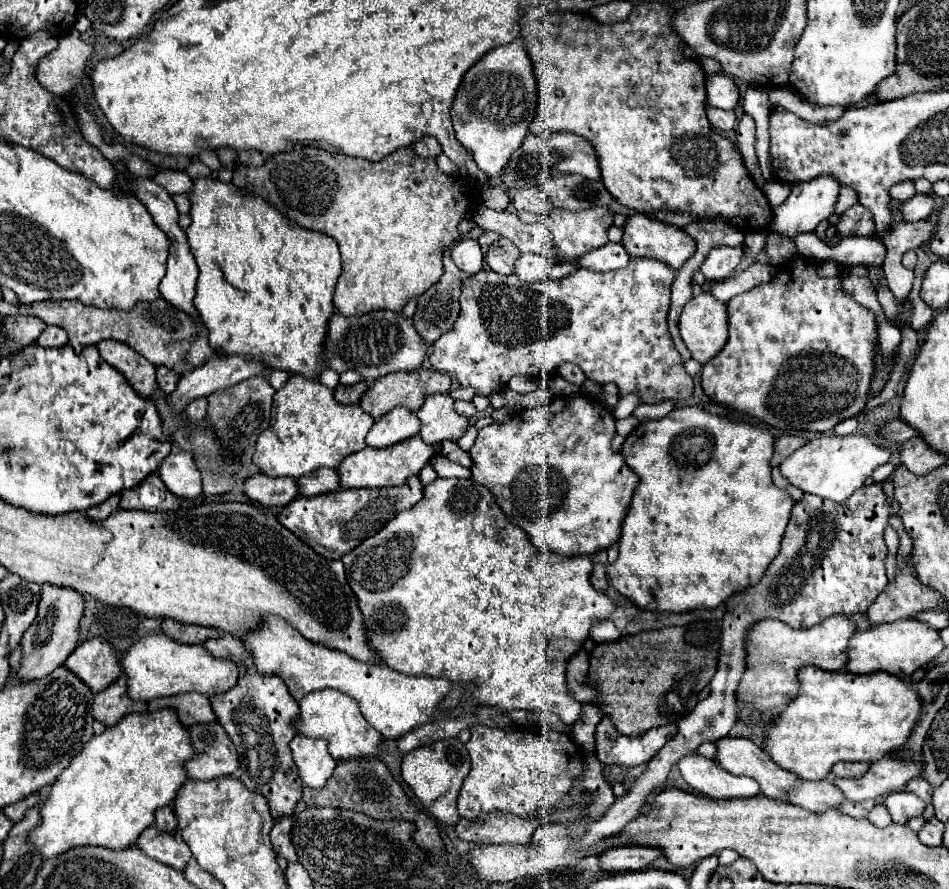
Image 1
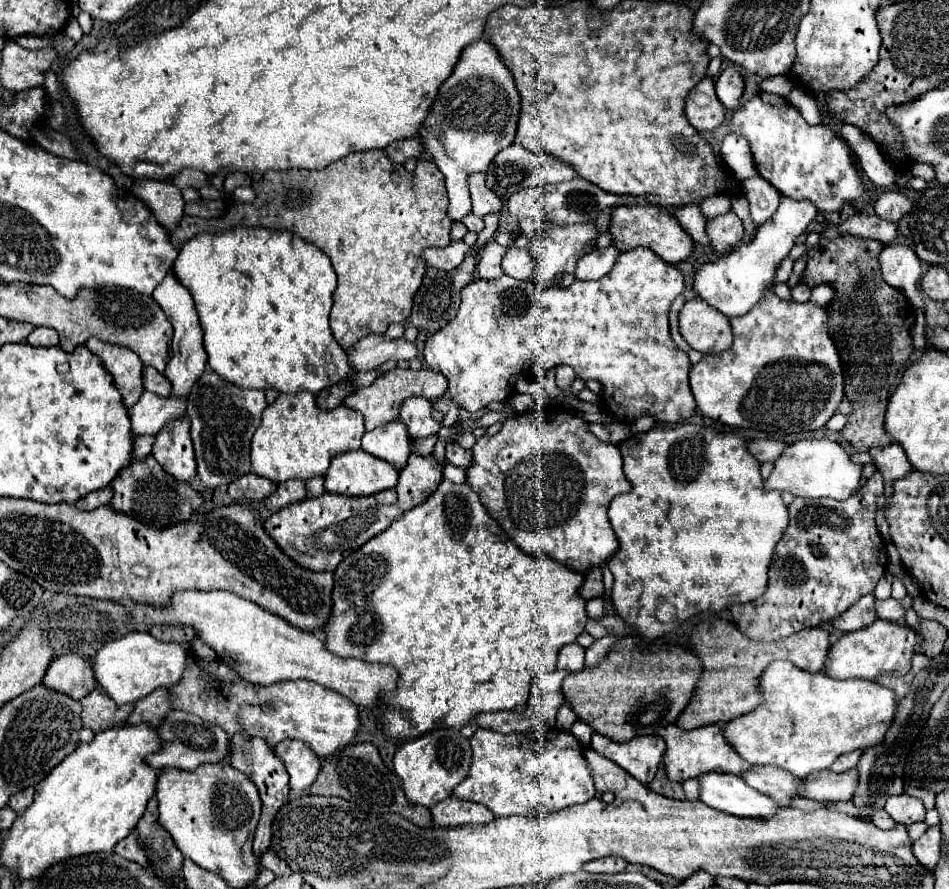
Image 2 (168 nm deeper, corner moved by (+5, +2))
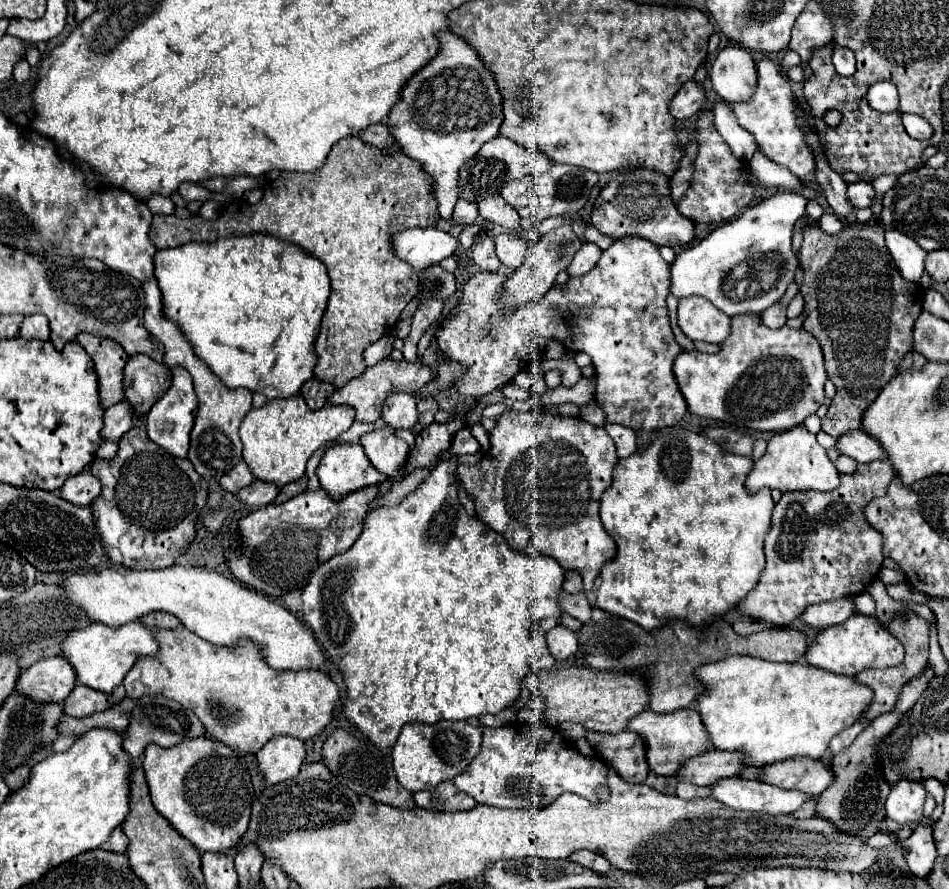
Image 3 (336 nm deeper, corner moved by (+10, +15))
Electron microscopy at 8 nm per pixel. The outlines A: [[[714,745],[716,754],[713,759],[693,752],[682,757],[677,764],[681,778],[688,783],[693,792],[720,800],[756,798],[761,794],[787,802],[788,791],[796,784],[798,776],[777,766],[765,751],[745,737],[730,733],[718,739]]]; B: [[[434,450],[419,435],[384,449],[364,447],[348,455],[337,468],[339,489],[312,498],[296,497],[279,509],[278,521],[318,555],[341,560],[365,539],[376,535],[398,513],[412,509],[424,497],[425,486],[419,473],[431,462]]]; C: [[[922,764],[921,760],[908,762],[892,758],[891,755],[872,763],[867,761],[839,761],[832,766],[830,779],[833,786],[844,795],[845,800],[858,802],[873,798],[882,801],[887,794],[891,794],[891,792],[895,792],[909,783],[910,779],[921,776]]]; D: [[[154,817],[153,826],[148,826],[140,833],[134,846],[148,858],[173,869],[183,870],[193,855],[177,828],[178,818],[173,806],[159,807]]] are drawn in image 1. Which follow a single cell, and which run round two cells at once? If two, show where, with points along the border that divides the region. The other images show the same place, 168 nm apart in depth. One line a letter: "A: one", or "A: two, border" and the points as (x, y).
A: two, border (713, 759), (717, 765), (733, 774), (749, 776), (756, 783), (761, 793)
B: two, border (418, 475), (410, 476), (397, 486), (340, 488)
C: two, border (870, 763), (861, 775), (853, 775), (851, 777), (832, 775)
D: two, border (152, 826), (161, 833), (169, 832), (176, 828)

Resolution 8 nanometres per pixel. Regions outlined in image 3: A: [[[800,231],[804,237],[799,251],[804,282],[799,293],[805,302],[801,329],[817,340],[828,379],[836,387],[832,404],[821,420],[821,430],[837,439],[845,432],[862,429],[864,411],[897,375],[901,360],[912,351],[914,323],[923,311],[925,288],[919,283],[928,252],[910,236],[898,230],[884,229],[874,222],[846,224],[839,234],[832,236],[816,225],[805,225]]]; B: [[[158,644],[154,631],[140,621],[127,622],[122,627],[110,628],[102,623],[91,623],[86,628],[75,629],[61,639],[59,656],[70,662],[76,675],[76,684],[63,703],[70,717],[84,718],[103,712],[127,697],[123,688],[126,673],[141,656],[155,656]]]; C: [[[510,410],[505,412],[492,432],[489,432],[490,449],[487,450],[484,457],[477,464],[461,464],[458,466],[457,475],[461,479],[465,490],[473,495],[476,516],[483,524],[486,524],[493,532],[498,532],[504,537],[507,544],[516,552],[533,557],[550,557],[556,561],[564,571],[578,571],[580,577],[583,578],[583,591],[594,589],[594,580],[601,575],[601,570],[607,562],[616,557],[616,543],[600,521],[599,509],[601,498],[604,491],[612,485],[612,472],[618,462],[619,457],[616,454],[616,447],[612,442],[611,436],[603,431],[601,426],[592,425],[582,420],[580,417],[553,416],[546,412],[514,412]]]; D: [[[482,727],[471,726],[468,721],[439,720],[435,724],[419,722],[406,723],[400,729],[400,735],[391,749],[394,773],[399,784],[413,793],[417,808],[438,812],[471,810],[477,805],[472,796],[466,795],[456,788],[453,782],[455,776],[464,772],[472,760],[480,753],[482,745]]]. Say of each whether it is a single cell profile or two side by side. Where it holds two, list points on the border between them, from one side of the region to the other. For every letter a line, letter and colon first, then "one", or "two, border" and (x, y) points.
A: two, border (885, 229), (885, 247), (897, 270), (904, 278), (918, 283)
B: two, border (77, 685), (80, 683), (104, 692), (111, 691), (119, 684), (122, 685)
C: one
D: two, border (452, 780), (444, 780), (434, 787), (413, 793)

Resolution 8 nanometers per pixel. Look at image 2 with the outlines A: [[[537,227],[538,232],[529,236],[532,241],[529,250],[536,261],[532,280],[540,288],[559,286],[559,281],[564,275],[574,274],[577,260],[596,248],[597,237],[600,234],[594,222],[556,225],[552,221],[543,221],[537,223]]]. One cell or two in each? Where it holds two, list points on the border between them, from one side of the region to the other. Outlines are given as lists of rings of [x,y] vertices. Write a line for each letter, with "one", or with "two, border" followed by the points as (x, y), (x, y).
A: one

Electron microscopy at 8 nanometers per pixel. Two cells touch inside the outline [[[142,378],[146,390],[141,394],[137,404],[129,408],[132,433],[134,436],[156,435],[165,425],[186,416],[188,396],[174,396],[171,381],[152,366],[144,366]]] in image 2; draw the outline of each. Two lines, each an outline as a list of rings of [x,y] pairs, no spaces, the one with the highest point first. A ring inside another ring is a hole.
[[[144,366],[142,378],[144,388],[150,393],[161,397],[173,395],[171,381],[165,377],[164,373],[159,373],[152,366]]]
[[[145,390],[141,394],[139,401],[136,405],[129,408],[131,416],[131,428],[134,436],[142,435],[156,435],[165,425],[169,425],[172,421],[179,420],[186,416],[186,409],[188,405],[188,396],[167,396],[161,397],[160,395],[154,395]]]

